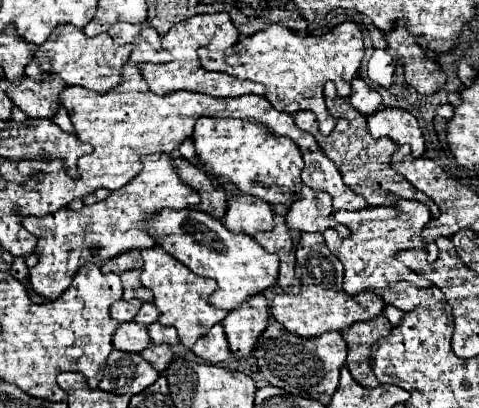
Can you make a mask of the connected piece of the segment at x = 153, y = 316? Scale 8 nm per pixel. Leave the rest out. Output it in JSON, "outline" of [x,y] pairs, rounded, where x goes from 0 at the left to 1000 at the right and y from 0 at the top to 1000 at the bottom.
{"outline":[[[299,740],[299,750],[294,750],[294,760],[286,765],[286,779],[282,779],[282,789],[290,789],[290,794],[319,794],[319,789],[328,789],[328,779],[332,779],[332,760],[328,760],[328,750],[319,745],[319,740]]]}

